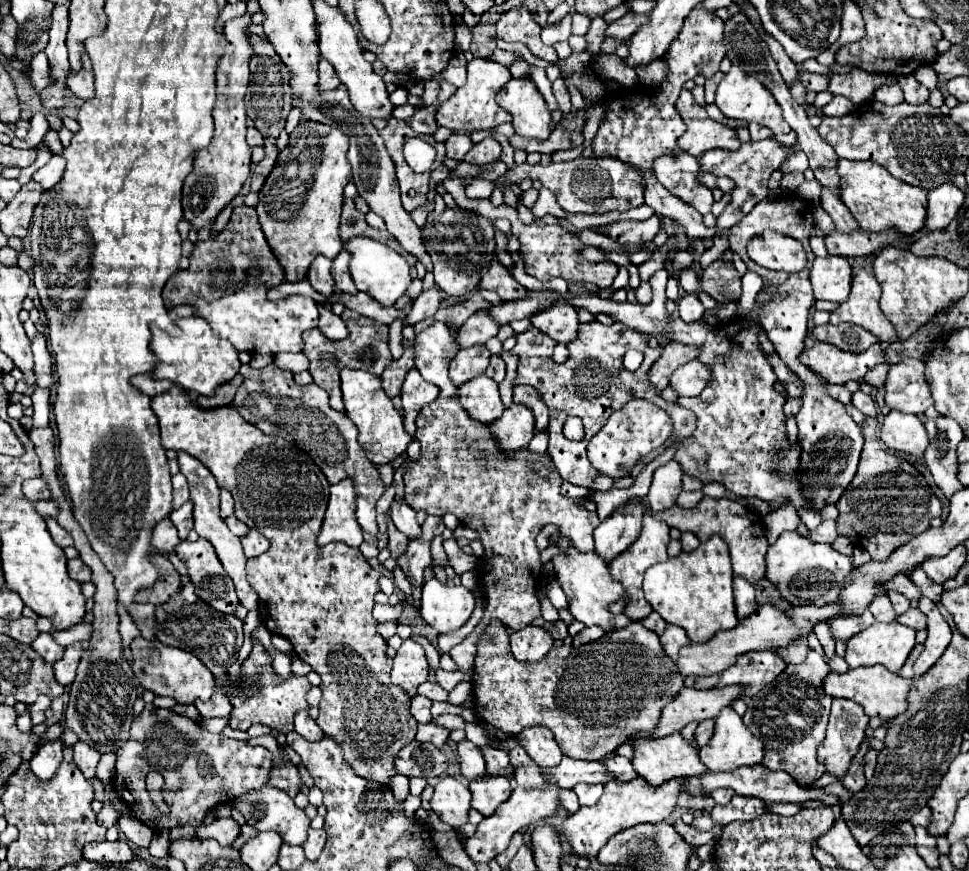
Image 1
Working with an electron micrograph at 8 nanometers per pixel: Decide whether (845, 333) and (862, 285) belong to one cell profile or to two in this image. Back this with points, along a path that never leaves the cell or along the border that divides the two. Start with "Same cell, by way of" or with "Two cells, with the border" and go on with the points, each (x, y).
Two cells, with the border (830, 322), (833, 325), (844, 322), (860, 325), (863, 329), (875, 335), (878, 342)

